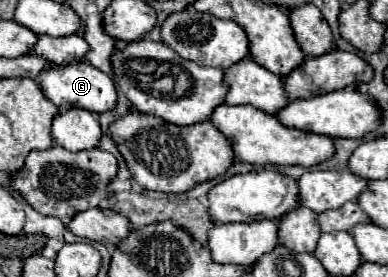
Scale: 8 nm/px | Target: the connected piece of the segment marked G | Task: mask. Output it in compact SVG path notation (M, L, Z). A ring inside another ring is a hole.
M88 62L74 64L74 66L48 66L40 72L40 86L48 100L52 100L60 112L66 112L70 108L84 108L94 114L104 114L108 110L116 108L116 86L112 78L98 68L90 66Z

